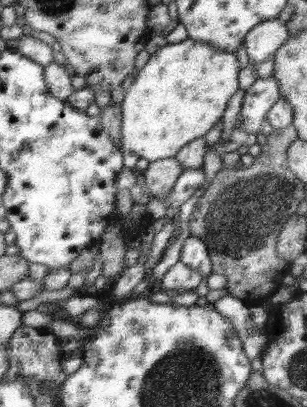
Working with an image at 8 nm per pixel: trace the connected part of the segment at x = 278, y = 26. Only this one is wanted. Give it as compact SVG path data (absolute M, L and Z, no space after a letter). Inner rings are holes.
M277 18L257 24L244 40L249 60L258 63L270 58L290 36L287 26Z

